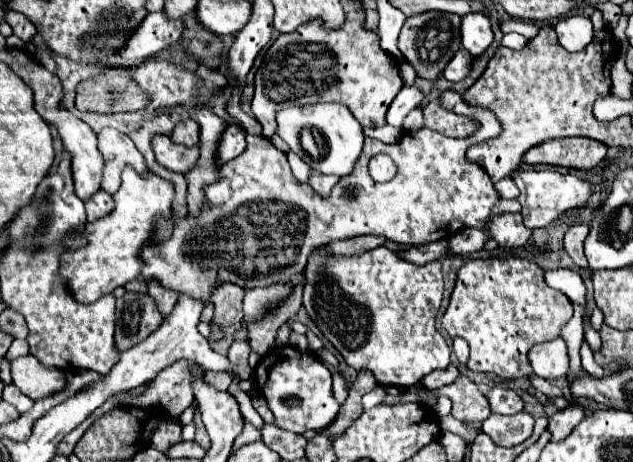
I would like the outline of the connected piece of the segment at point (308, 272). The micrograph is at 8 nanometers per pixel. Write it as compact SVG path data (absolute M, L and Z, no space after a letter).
M320 246L310 254L304 268L304 308L320 332L336 346L354 370L372 370L382 386L410 386L432 370L446 368L450 364L450 350L434 326L444 290L444 260L446 256L440 256L434 262L418 266L398 258L386 246L378 246L358 256L334 256L328 252L328 246Z

